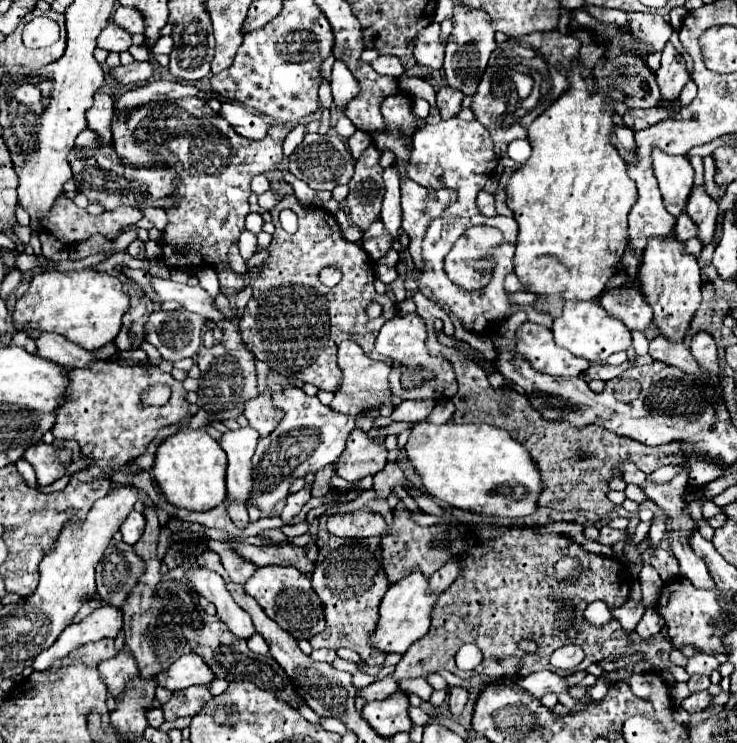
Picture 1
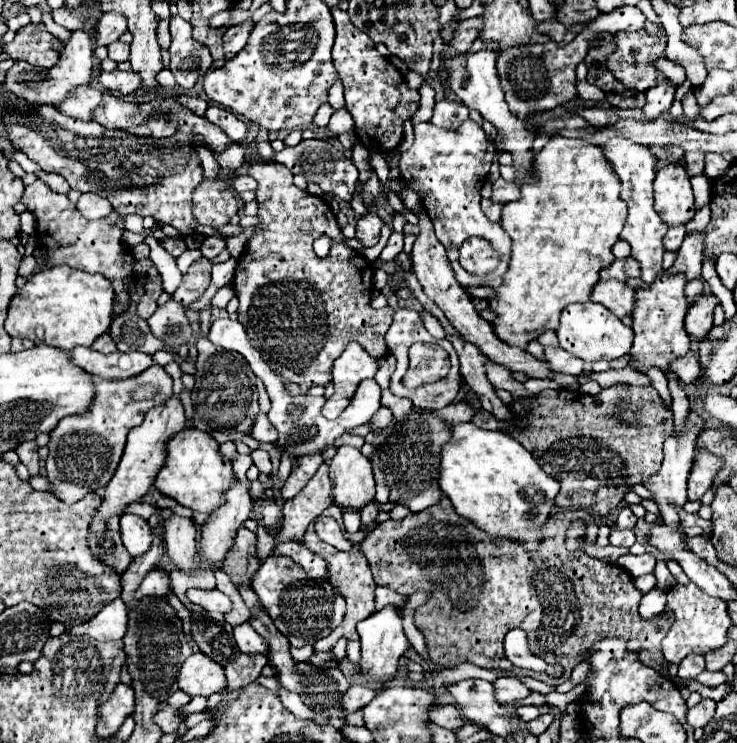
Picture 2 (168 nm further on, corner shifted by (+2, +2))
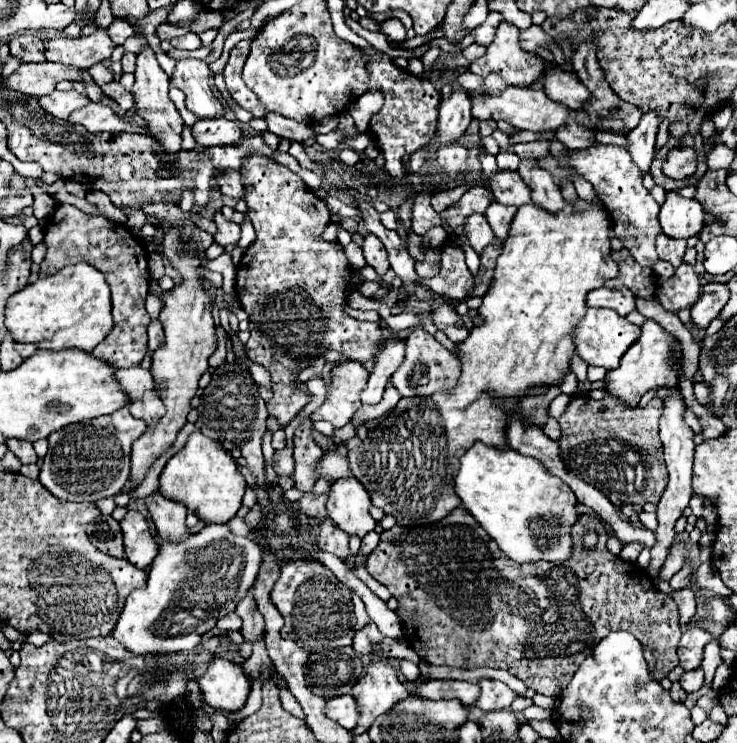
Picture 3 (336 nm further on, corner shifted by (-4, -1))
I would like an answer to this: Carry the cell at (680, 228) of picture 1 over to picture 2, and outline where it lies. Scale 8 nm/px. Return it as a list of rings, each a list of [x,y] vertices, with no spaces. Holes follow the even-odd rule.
[[[685,226],[669,228],[669,232],[667,232],[665,238],[663,238],[663,246],[665,246],[665,250],[669,250],[669,252],[677,252],[679,246],[681,246],[681,242],[683,242],[683,238],[685,238]]]

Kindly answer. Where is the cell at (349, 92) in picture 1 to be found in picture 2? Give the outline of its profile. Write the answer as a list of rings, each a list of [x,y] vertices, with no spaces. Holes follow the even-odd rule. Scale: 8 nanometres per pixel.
[[[341,108],[341,110],[335,110],[327,128],[333,132],[333,136],[339,136],[339,134],[343,134],[343,132],[351,132],[351,130],[353,130],[351,114],[349,114],[347,110],[343,110],[343,108]]]

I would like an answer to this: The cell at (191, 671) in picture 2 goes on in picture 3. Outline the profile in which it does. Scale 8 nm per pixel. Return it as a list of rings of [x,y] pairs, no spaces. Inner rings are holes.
[[[213,657],[213,663],[209,663],[205,675],[197,679],[197,685],[205,703],[221,711],[239,711],[251,689],[241,665],[223,657]]]

